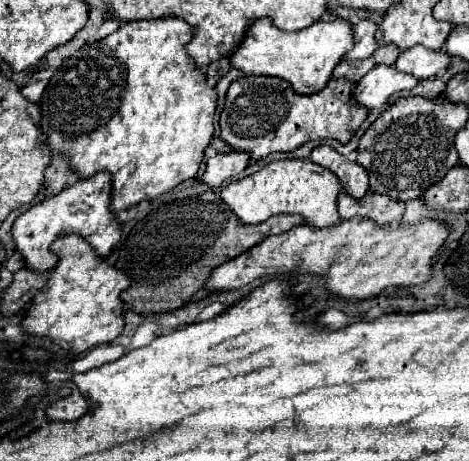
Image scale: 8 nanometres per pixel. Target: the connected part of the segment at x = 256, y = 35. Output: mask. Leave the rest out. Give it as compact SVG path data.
M269 18L251 24L239 50L231 56L231 66L253 76L279 76L289 80L295 92L315 94L323 90L331 78L333 68L353 48L353 24L341 18L319 20L309 28L285 32L279 30Z

